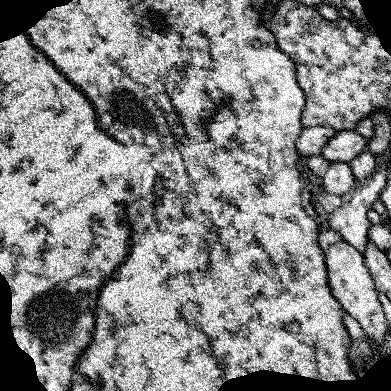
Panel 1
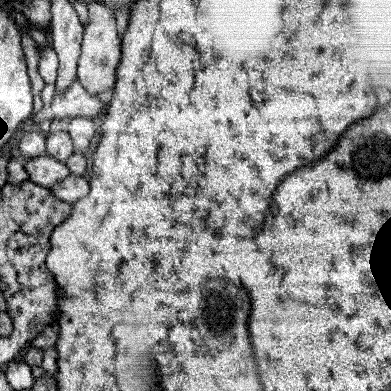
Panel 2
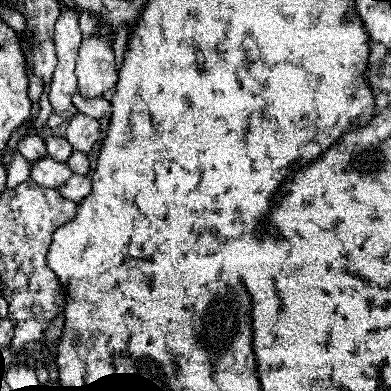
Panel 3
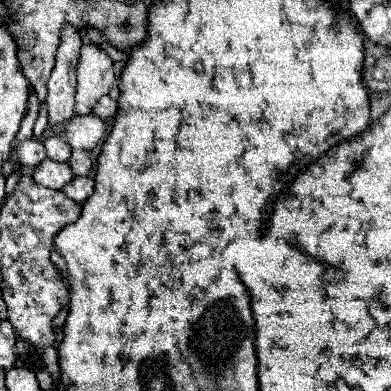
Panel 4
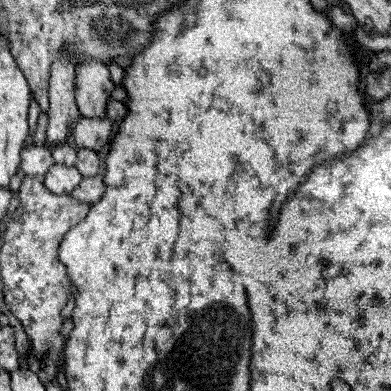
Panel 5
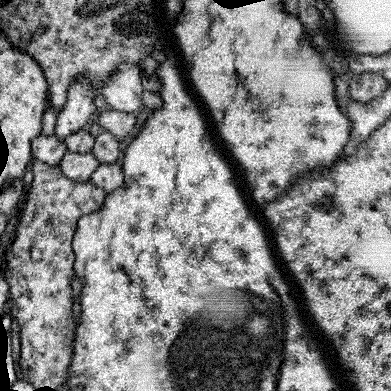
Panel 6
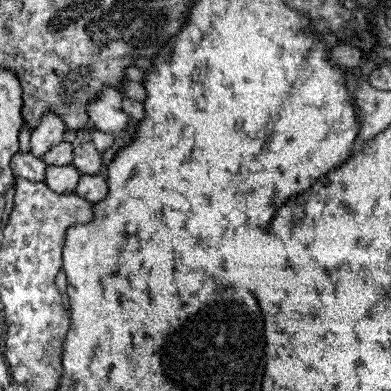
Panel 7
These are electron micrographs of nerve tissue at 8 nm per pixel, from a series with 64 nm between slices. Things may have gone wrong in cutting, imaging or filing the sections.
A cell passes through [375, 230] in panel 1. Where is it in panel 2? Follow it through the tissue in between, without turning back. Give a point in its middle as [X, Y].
[49, 60]

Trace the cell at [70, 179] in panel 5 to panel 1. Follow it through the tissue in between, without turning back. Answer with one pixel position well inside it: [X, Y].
[343, 146]

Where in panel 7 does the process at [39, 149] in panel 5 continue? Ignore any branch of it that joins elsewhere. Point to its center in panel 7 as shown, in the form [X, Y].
[26, 167]

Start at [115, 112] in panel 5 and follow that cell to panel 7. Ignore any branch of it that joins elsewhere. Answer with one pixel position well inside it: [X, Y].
[135, 110]

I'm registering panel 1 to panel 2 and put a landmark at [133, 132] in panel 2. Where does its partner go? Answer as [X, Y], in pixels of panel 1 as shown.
[281, 222]

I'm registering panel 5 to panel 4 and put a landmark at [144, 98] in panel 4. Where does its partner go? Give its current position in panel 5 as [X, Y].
[144, 100]

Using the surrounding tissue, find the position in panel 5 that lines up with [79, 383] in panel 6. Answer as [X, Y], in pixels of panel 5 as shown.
[77, 385]

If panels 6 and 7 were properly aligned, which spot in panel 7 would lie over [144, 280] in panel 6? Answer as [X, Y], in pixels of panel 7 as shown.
[133, 289]

